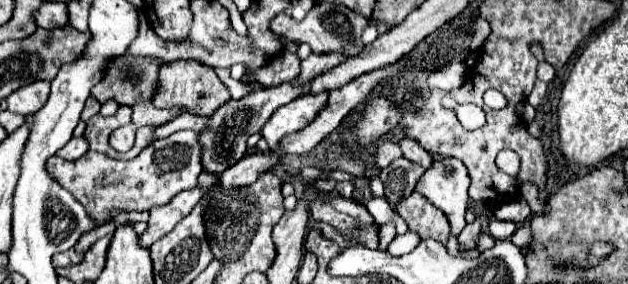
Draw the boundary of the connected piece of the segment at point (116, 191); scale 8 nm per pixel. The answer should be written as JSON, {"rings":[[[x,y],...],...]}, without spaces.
{"rings":[[[180,130],[164,140],[150,144],[140,152],[140,156],[128,162],[106,158],[106,154],[92,150],[88,150],[76,162],[52,156],[48,160],[48,172],[88,210],[88,214],[92,214],[98,222],[106,222],[110,218],[110,210],[144,212],[170,202],[182,190],[194,188],[202,172],[200,146],[196,136],[198,134],[194,130]]]}

